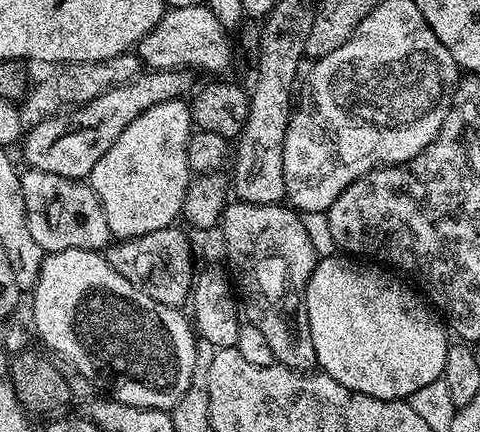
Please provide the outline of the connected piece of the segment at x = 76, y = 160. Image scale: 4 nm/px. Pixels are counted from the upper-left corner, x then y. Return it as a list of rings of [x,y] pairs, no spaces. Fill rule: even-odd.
[[[187,69],[145,71],[127,83],[114,85],[103,95],[88,101],[86,105],[78,105],[30,124],[20,142],[21,153],[26,161],[24,164],[30,169],[47,171],[51,175],[88,178],[99,159],[103,158],[107,149],[115,143],[115,139],[119,138],[120,133],[132,120],[137,119],[152,105],[185,95],[189,88],[194,88],[193,77],[194,74]]]

